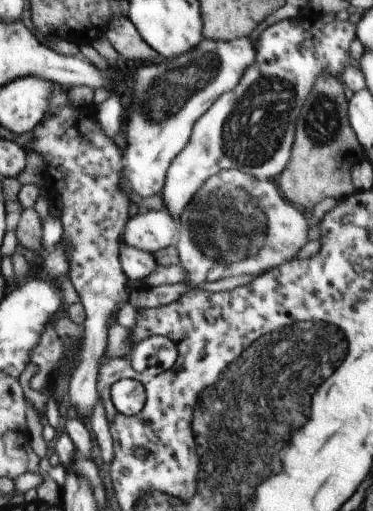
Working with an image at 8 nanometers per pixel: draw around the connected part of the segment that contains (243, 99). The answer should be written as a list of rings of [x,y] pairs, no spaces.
[[[304,16],[281,20],[263,30],[255,41],[256,62],[248,67],[237,87],[220,95],[194,123],[185,149],[177,155],[167,170],[160,197],[171,217],[179,219],[205,180],[221,170],[241,170],[261,181],[275,180],[282,171],[285,171],[295,139],[298,115],[316,79],[321,74],[340,77],[343,68],[349,65],[350,45],[357,39],[356,25],[348,20],[344,22],[333,20],[331,23],[319,21],[312,25],[312,35],[301,35],[301,31],[293,31],[293,26],[304,20]]]

